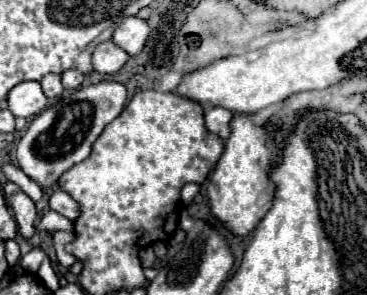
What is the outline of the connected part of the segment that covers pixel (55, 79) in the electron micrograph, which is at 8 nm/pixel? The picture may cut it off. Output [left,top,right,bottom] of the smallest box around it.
[41,74,63,98]

